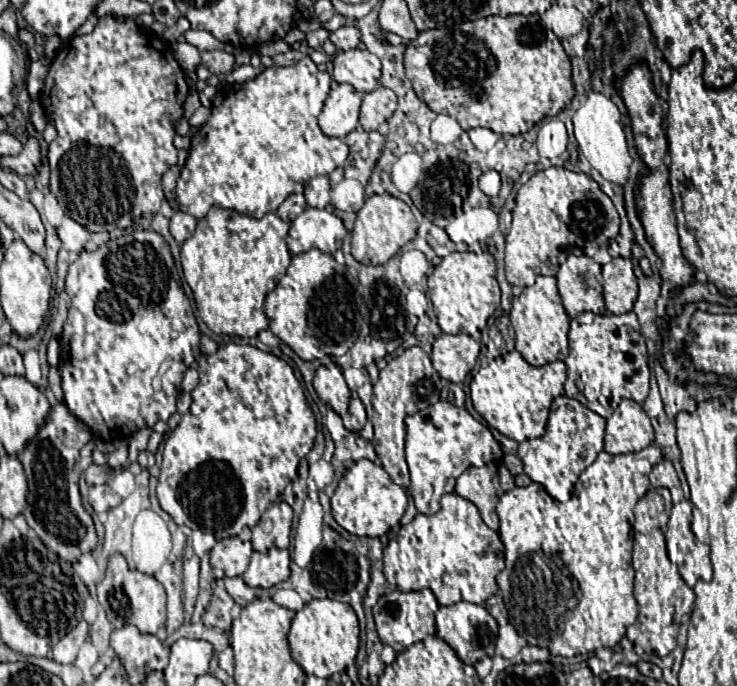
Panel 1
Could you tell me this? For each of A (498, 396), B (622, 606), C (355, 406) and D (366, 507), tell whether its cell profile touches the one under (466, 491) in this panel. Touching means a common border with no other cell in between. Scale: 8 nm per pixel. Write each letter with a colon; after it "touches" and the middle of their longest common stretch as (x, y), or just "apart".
A: apart
B: touches (496, 514)
C: apart
D: apart

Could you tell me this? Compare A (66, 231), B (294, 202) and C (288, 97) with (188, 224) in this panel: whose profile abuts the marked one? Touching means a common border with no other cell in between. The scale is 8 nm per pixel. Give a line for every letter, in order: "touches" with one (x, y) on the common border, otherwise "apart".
A: apart
B: apart
C: touches (188, 213)

